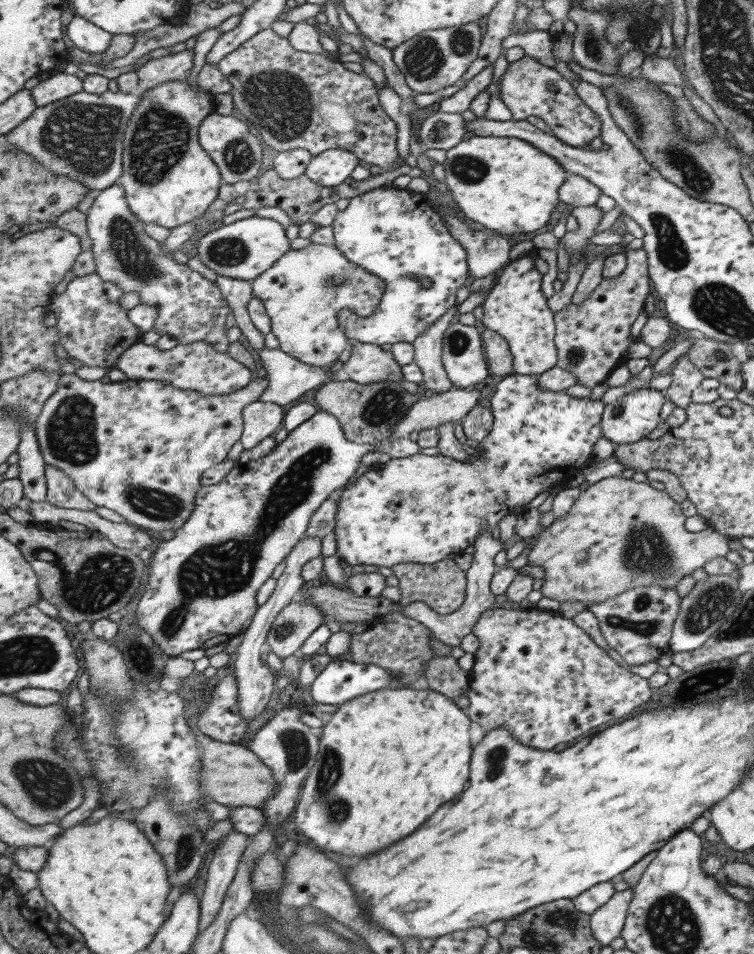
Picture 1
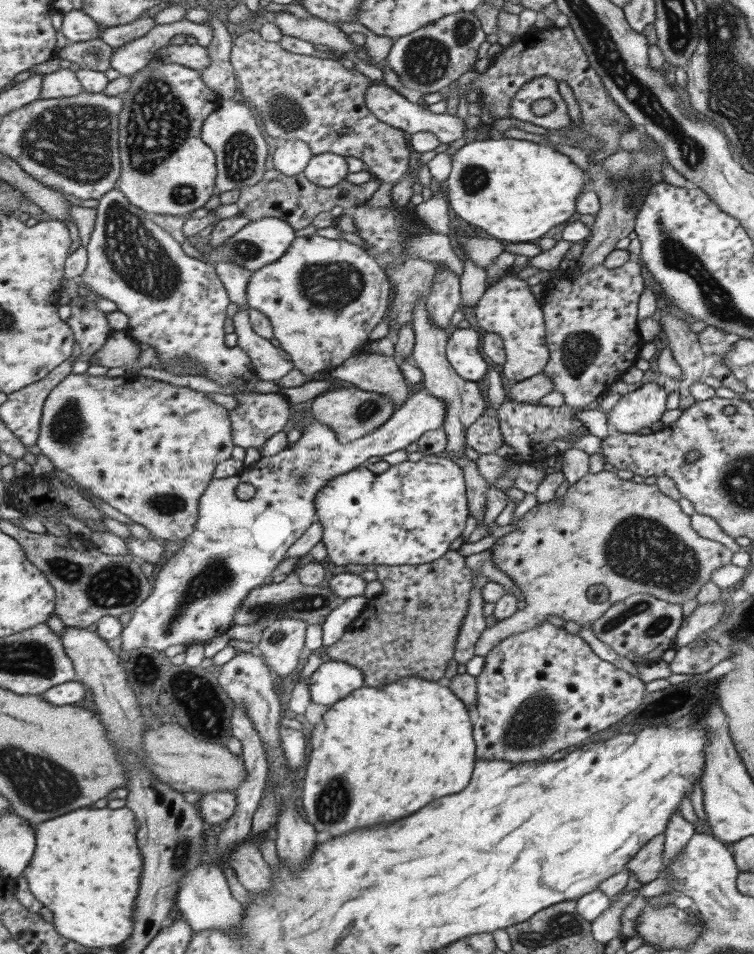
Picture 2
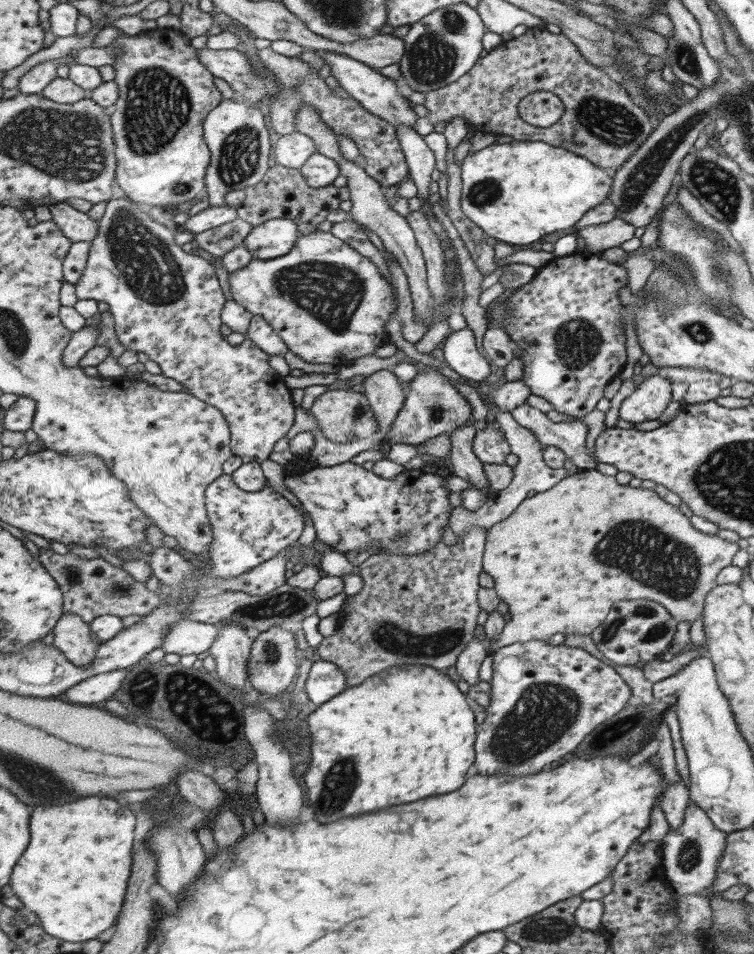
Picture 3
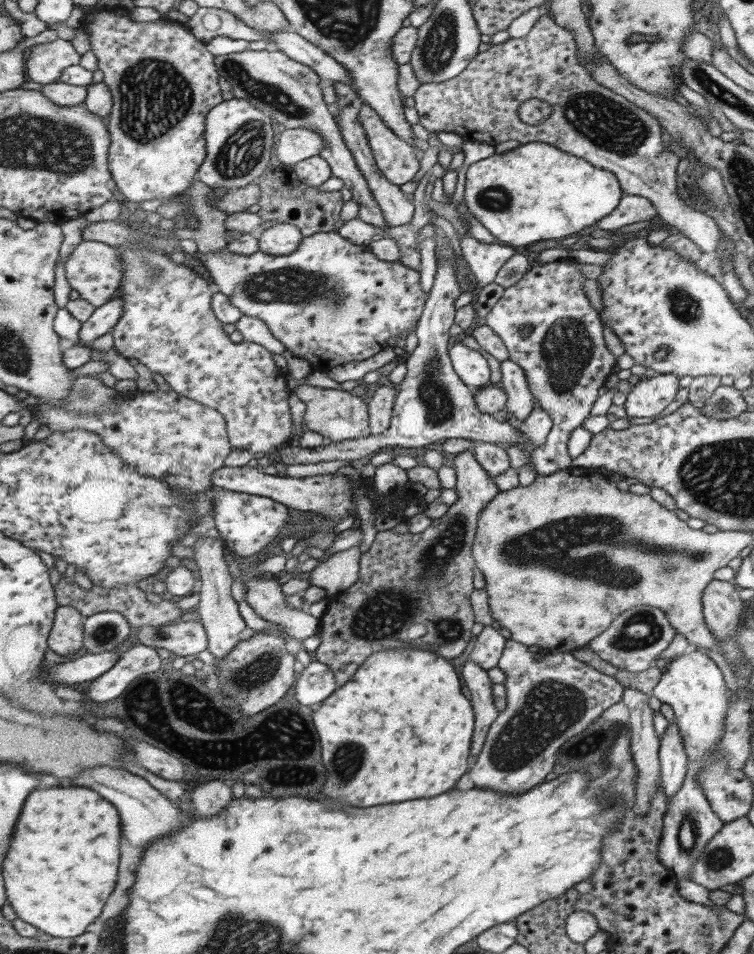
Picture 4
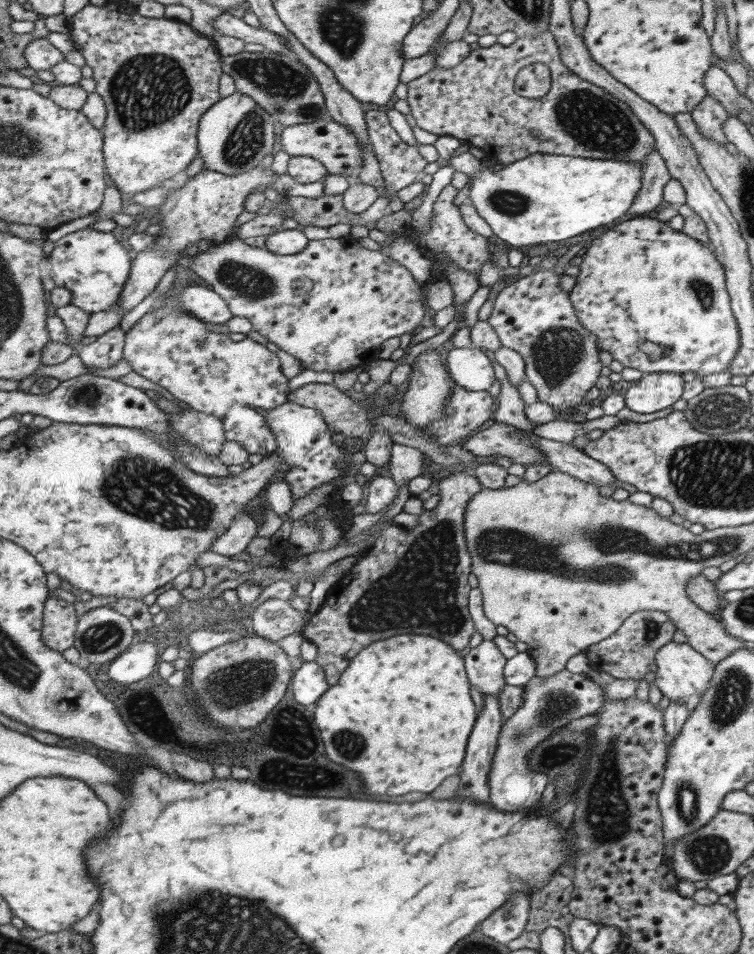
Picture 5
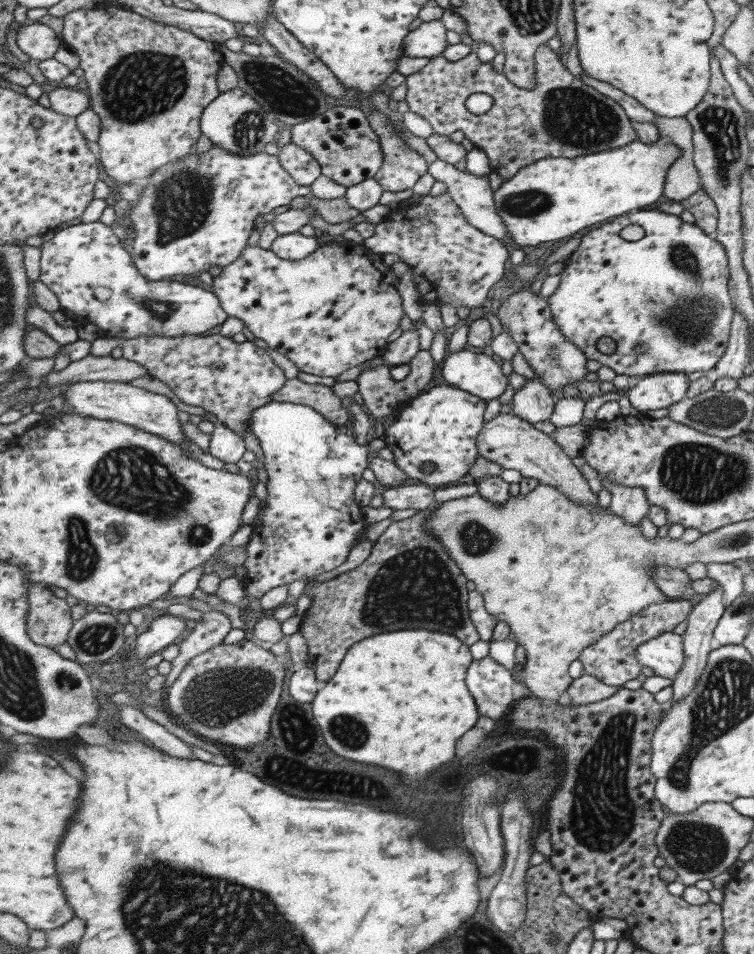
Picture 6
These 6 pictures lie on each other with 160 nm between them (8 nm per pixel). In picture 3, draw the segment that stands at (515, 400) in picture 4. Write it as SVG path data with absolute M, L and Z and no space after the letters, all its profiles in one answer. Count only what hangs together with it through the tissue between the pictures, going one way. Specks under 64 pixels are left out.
M525 401L508 414L517 424L531 430L543 448L560 448L578 472L595 468L596 463L584 447L586 426L580 420L550 422L545 413L527 405Z

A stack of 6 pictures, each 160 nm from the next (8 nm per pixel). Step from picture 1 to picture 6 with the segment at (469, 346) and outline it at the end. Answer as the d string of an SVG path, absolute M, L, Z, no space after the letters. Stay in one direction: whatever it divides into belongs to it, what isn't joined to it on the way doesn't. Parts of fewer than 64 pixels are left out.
M461 350L450 353L446 358L442 359L441 378L451 387L459 387L459 390L467 391L469 394L478 395L485 402L497 398L508 384L508 380L501 374L497 362L493 360L493 356L485 356L485 354L475 354L469 350Z

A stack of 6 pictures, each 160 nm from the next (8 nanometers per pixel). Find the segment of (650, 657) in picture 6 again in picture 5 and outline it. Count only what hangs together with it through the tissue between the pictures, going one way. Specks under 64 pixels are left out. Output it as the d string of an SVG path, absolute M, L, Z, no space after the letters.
M673 641L666 642L656 650L654 663L655 672L651 684L657 686L662 696L666 696L670 701L682 702L689 712L693 712L700 701L700 696L706 691L713 664L687 643Z

